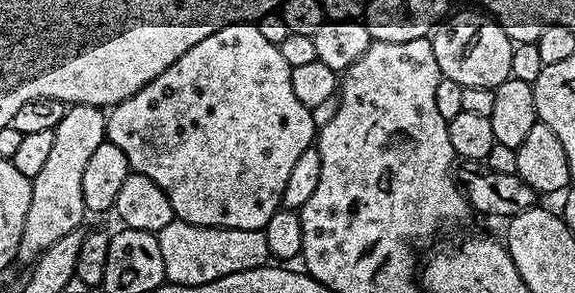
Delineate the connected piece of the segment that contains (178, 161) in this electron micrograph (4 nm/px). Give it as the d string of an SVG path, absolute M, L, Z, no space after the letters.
M258 22L225 25L217 29L217 33L209 33L205 41L197 41L197 45L189 49L189 53L181 53L181 57L177 57L177 61L173 61L173 65L169 65L169 69L161 73L161 77L153 77L153 81L149 81L145 89L110 108L107 115L107 139L117 145L121 153L125 153L134 174L149 177L149 181L157 181L165 197L169 197L169 205L173 205L176 219L202 227L262 231L269 217L273 217L273 213L280 210L285 181L289 181L289 173L293 170L293 165L297 165L297 157L301 157L301 153L312 147L317 139L317 128L313 123L311 108L301 105L301 101L297 101L297 96L293 93L291 69L289 65L285 65L285 57L281 57L279 47L262 35Z

